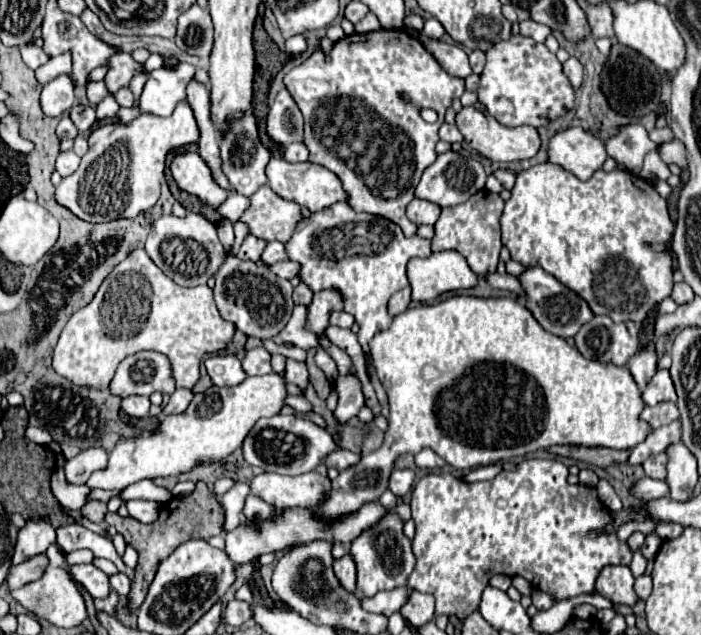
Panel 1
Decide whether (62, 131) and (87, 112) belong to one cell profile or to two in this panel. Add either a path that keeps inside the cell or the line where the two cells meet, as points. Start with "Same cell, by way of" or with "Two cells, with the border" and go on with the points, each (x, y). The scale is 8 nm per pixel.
Two cells, with the border (68, 115), (70, 116), (70, 119), (76, 124), (76, 127), (78, 128), (80, 135)

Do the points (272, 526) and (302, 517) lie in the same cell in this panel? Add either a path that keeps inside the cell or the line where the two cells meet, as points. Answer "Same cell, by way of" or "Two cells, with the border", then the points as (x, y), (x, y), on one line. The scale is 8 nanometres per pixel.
Same cell, by way of (286, 528)

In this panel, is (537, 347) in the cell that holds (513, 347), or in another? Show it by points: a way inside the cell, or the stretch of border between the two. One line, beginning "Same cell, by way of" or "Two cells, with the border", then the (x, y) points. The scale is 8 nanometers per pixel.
Same cell, by way of (525, 343)

